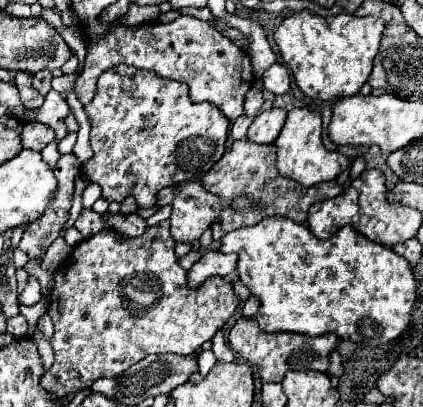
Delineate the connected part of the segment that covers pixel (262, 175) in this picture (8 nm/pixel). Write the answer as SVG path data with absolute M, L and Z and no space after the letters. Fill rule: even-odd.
M249 139L233 141L231 149L213 165L209 173L205 173L201 183L206 190L220 196L227 205L224 212L211 225L213 241L219 241L227 233L240 227L251 226L265 219L267 215L281 215L281 217L289 217L295 223L305 223L309 207L321 197L319 191L321 185L303 187L279 175L275 167L275 145L257 145ZM241 195L255 200L257 208L235 211L232 208L233 199Z

